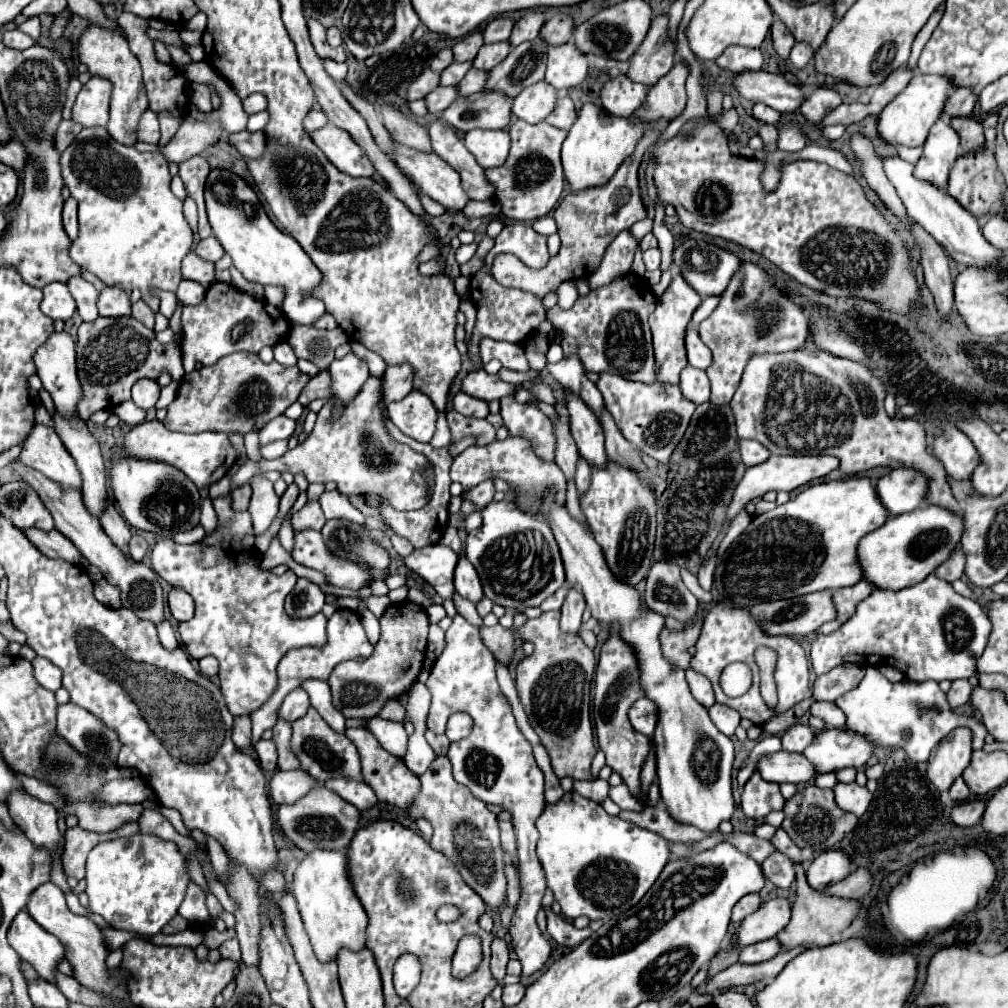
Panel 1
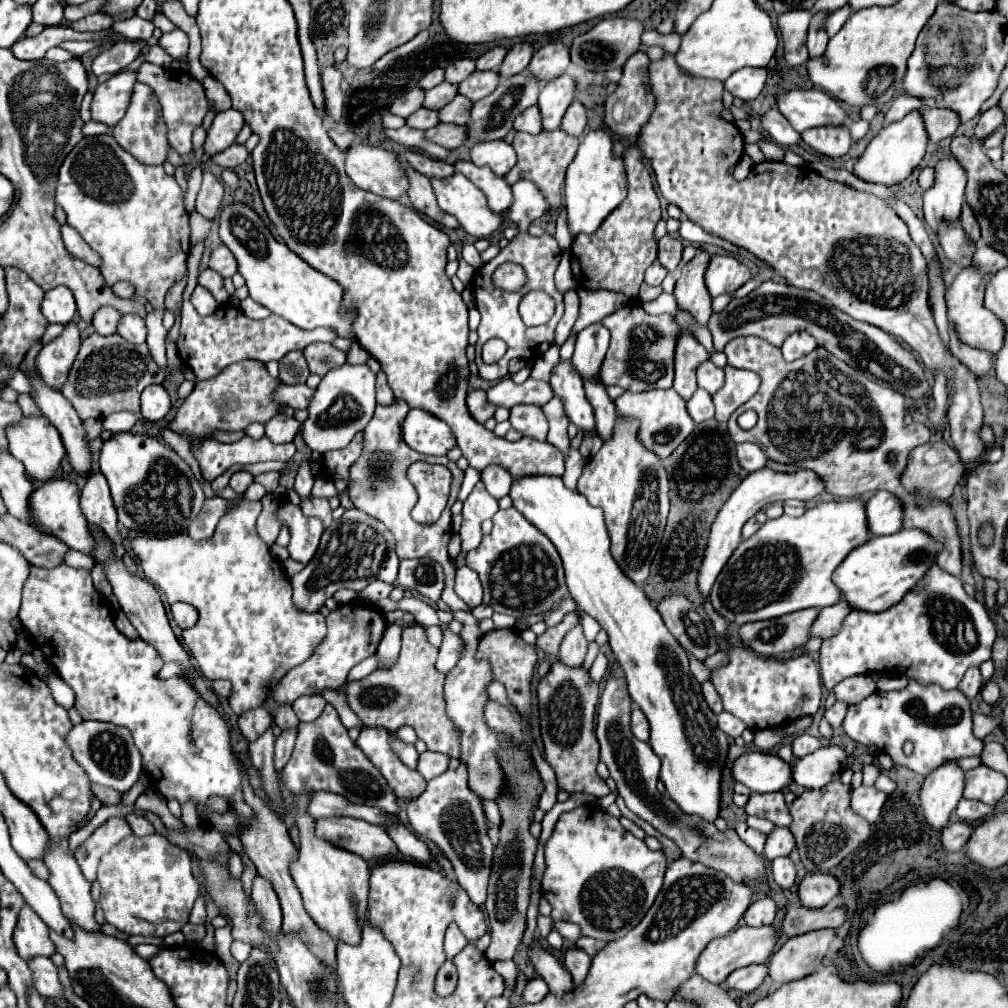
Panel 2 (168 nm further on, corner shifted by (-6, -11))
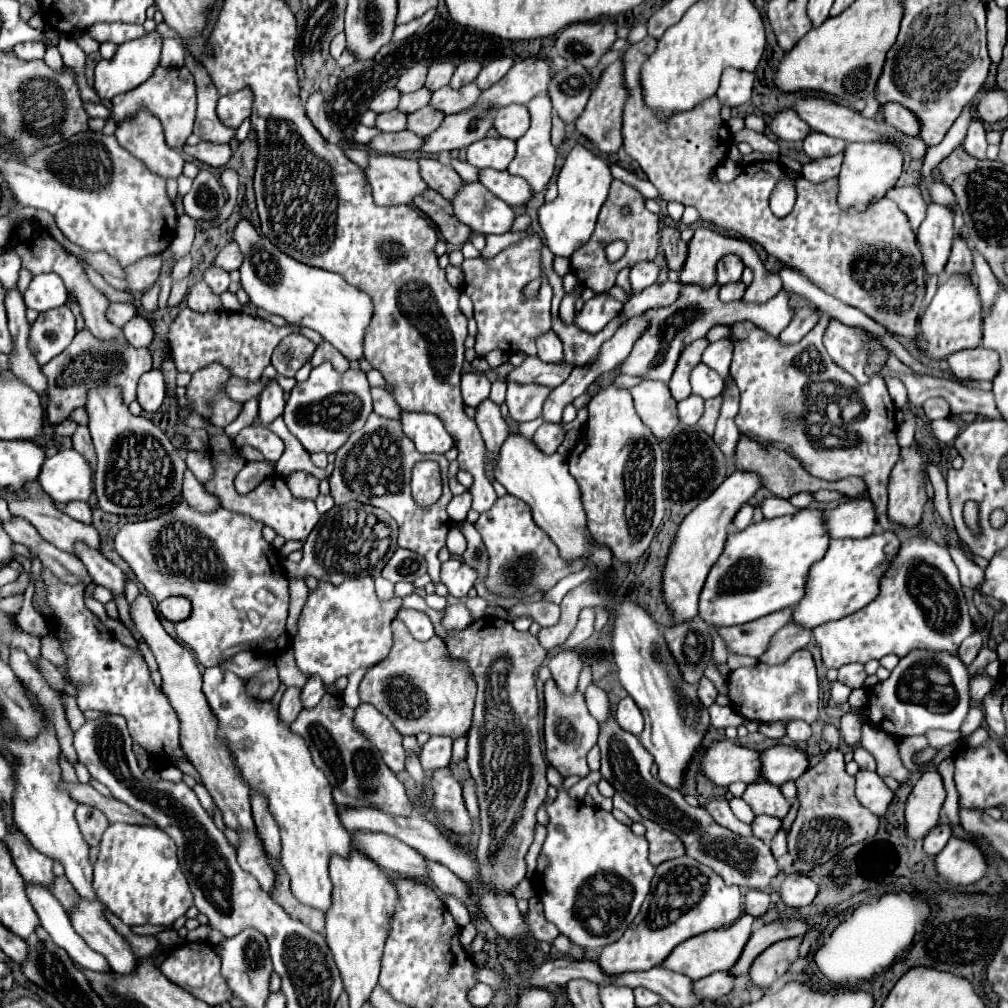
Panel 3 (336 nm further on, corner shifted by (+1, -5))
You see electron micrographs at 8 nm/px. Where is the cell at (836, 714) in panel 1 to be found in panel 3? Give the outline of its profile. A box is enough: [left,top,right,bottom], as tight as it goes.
[831,682,853,704]

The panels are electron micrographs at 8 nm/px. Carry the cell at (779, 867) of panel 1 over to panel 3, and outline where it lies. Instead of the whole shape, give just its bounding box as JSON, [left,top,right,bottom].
[771,828,787,858]

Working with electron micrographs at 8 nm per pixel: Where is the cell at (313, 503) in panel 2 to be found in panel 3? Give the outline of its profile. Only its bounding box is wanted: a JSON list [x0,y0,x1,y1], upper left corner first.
[285,472,319,500]

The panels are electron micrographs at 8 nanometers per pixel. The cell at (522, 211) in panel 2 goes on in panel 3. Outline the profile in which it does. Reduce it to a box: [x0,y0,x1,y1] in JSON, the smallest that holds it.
[507,96,557,194]

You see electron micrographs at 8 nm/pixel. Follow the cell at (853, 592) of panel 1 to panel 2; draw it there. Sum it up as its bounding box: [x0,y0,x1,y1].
[812,600,852,638]

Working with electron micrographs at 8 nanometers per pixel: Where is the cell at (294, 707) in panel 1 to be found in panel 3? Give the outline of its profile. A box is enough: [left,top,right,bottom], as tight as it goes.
[301,676,325,708]

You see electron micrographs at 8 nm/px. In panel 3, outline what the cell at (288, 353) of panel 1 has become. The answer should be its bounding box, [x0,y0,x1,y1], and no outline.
[271,334,317,378]

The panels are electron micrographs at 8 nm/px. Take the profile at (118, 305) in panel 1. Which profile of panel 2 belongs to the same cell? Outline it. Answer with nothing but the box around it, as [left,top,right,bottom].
[116,314,146,344]

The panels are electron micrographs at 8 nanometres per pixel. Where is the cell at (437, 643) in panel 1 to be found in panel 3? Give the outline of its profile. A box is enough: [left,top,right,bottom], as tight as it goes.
[397,608,435,642]

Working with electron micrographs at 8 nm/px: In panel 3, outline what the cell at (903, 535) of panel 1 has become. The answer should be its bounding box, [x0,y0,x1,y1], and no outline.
[791,532,899,630]

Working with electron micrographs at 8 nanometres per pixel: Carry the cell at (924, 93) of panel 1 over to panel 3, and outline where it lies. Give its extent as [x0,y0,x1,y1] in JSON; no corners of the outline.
[837,142,903,212]

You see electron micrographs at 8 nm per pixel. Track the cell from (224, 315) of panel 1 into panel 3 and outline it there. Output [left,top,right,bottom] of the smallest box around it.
[169,308,295,380]

